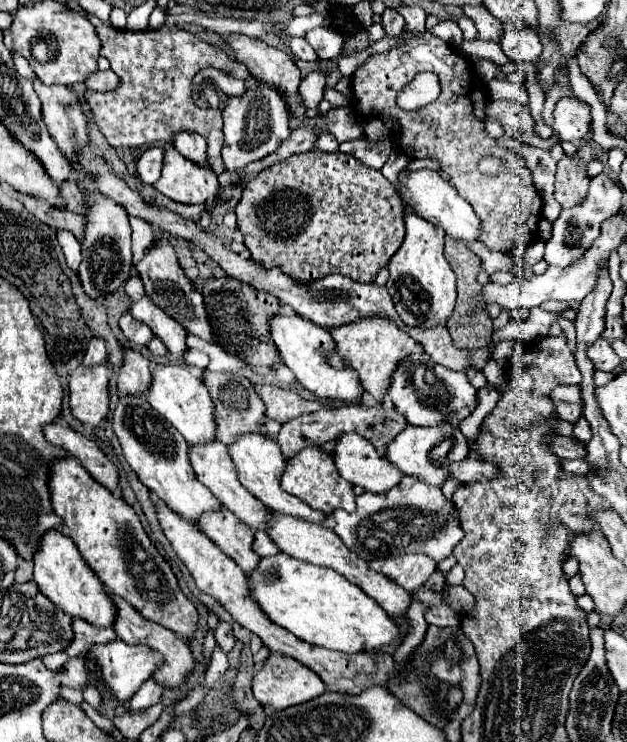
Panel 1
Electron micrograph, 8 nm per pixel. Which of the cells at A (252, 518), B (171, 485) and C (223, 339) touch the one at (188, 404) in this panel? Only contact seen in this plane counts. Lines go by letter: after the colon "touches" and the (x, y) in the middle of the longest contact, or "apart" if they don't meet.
A: touches (203, 444)
B: touches (167, 420)
C: apart

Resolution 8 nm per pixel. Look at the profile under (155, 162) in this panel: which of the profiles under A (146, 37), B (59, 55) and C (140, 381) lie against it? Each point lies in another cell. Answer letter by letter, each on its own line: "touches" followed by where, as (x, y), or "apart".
A: touches (154, 144)
B: apart
C: apart

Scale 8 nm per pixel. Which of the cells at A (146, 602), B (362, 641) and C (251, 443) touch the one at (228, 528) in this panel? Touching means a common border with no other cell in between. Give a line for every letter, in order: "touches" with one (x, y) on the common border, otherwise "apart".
A: apart
B: touches (254, 568)
C: apart

